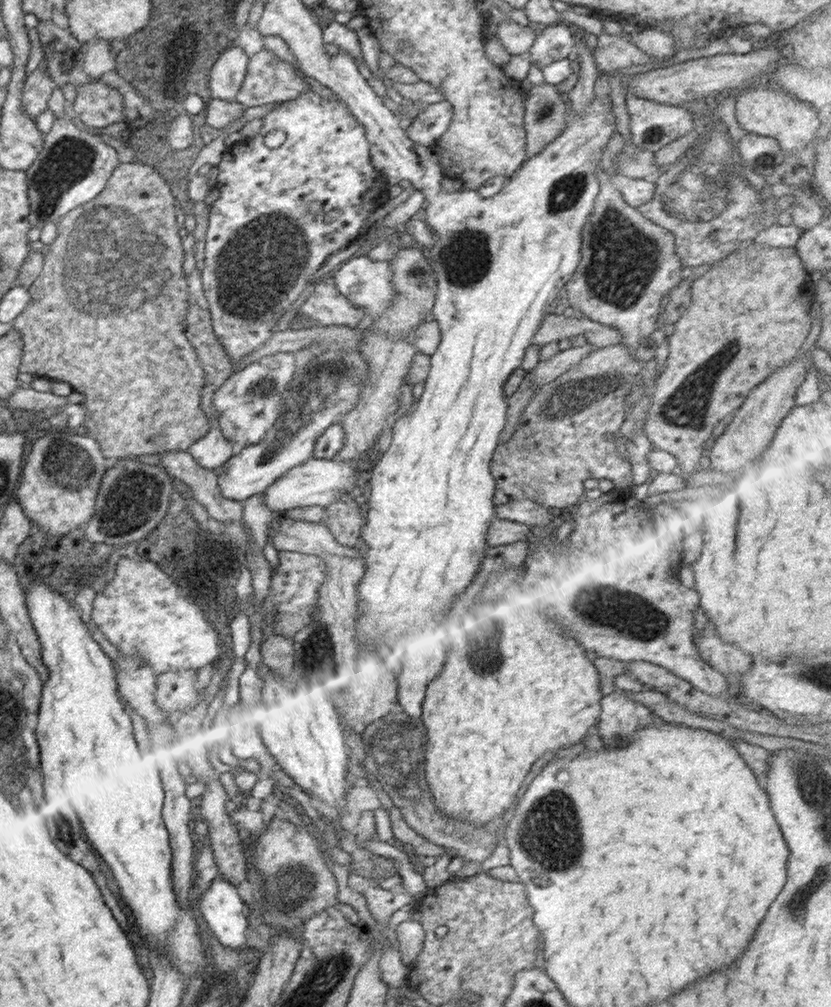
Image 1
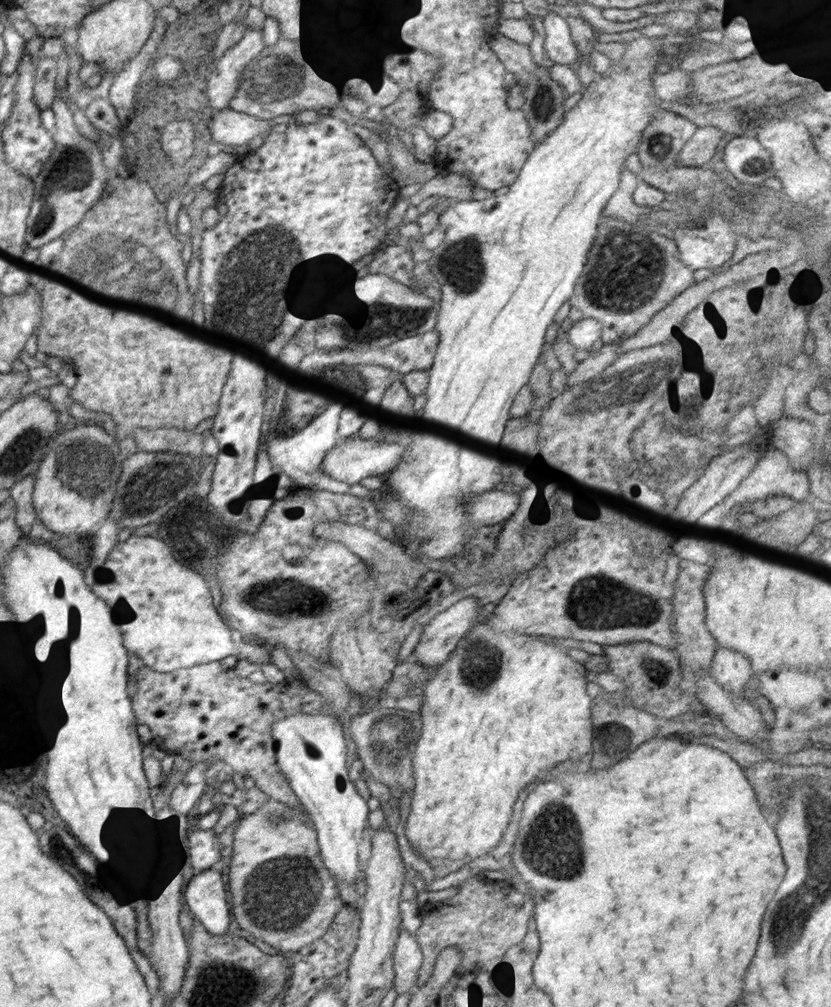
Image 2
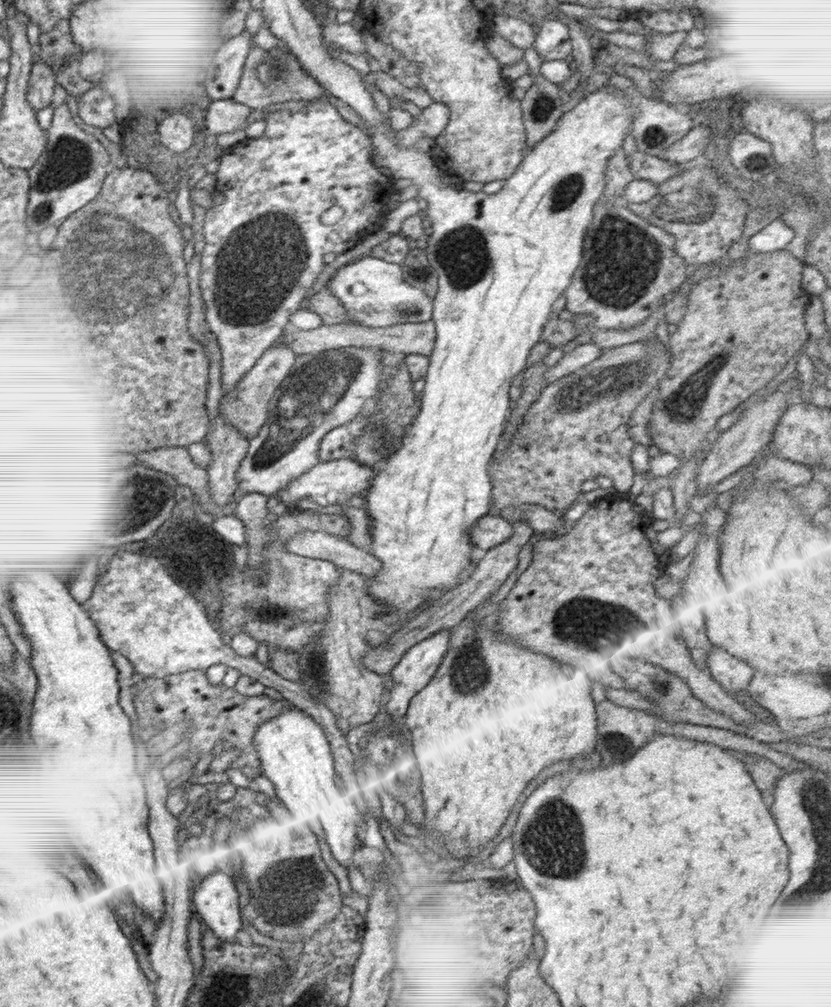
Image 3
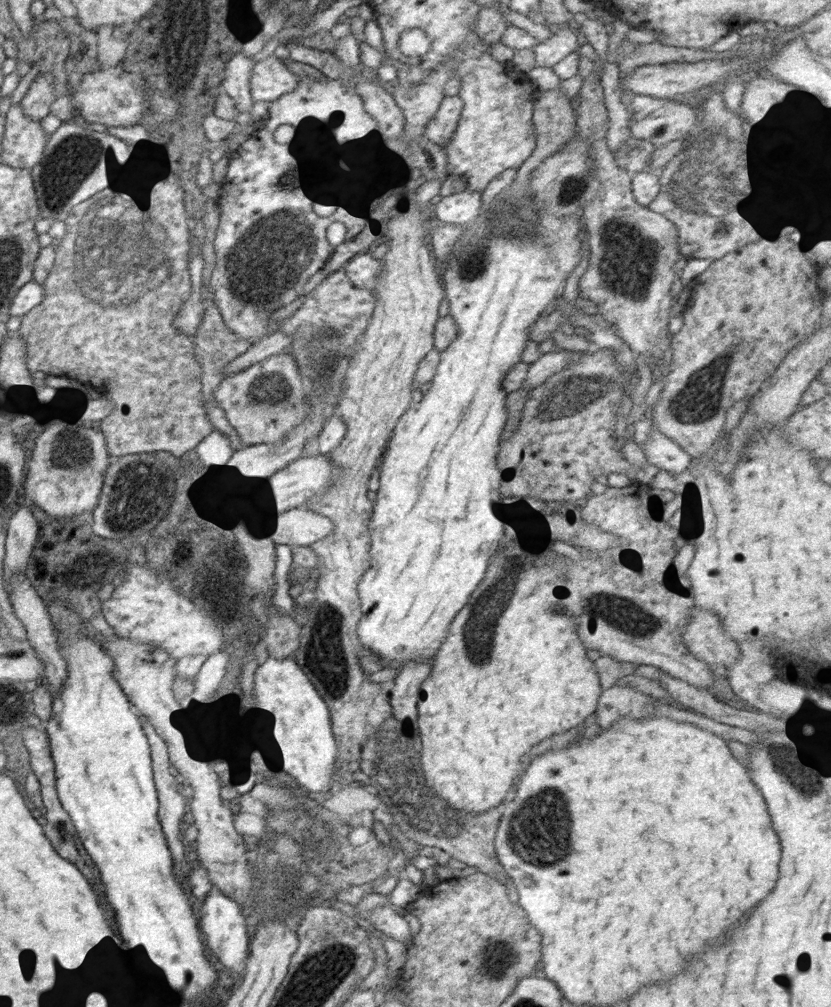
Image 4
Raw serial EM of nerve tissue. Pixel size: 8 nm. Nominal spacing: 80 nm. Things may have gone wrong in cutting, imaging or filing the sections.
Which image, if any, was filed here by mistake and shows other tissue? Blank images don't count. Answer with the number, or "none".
none

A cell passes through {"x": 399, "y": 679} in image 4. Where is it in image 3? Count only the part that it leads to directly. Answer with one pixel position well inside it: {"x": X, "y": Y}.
{"x": 416, "y": 669}

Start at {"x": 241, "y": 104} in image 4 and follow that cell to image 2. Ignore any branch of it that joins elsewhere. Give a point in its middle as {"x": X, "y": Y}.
{"x": 223, "y": 83}

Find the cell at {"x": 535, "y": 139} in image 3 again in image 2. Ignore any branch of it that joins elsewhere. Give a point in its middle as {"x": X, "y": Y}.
{"x": 545, "y": 98}

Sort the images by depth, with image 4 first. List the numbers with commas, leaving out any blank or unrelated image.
4, 1, 3, 2

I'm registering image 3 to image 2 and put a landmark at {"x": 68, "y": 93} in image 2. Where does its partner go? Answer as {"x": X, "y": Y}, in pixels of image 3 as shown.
{"x": 63, "y": 91}

